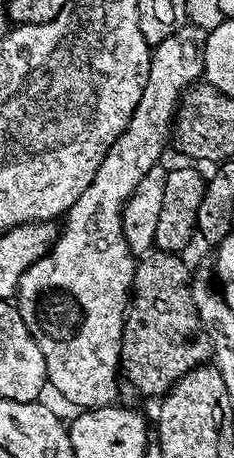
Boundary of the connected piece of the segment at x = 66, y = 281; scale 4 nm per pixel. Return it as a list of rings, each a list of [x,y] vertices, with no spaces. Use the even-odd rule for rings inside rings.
[[[183,36],[170,37],[152,48],[149,79],[129,119],[127,130],[107,150],[93,183],[85,187],[81,199],[77,199],[77,203],[73,203],[73,207],[67,210],[62,222],[63,229],[61,225],[61,232],[56,236],[54,245],[20,277],[17,308],[25,327],[29,327],[33,339],[41,347],[41,355],[45,355],[50,388],[55,388],[69,404],[79,405],[75,407],[109,405],[118,398],[115,396],[119,393],[119,352],[123,323],[132,296],[131,280],[135,278],[137,264],[122,231],[123,206],[142,177],[160,164],[159,156],[162,155],[163,148],[169,145],[173,133],[175,110],[183,94],[203,77],[203,46],[200,38]]]

